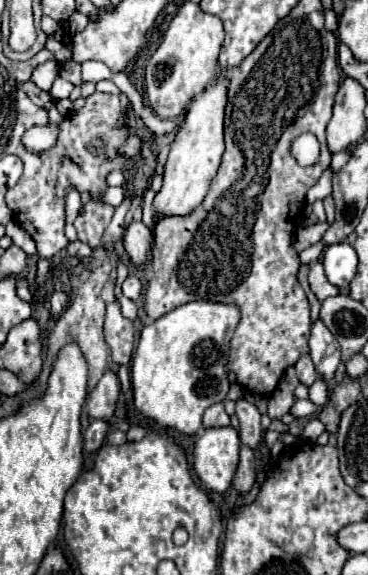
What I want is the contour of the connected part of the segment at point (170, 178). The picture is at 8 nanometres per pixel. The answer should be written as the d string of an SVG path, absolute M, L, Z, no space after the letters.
M215 79L211 85L199 95L193 97L185 121L179 127L175 141L171 145L171 153L165 163L163 173L163 185L157 191L153 199L153 211L155 221L161 221L163 217L191 215L201 201L205 199L209 185L213 177L217 175L221 155L223 155L223 111L227 105L227 79Z

